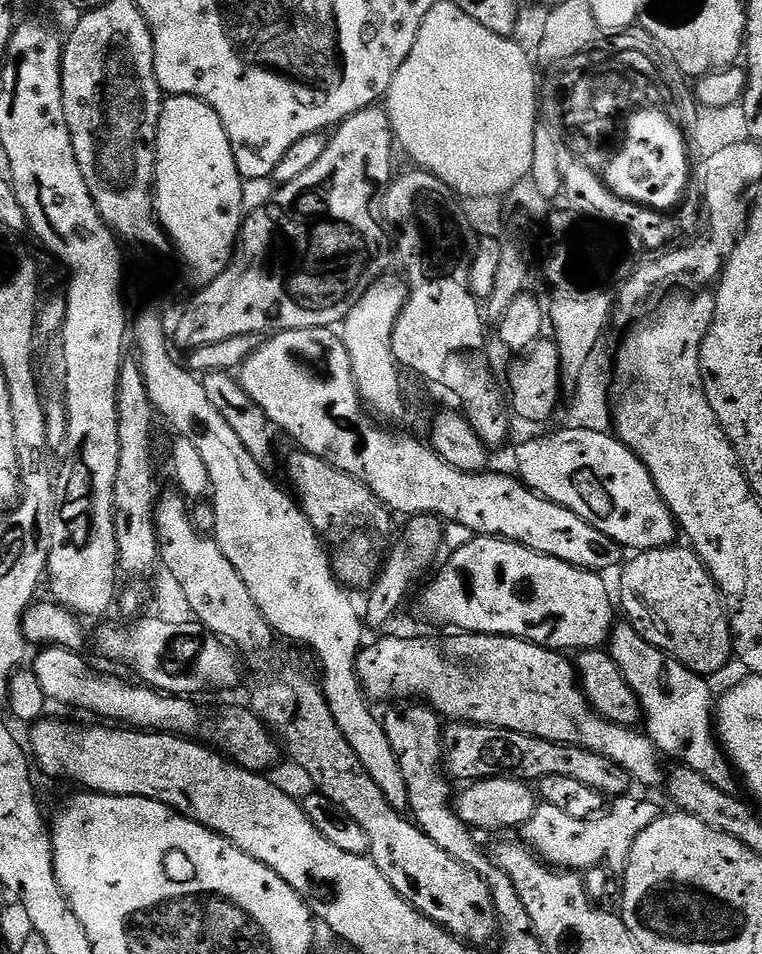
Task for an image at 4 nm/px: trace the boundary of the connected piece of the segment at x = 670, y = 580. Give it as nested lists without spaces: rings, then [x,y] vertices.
[[[680,547],[636,552],[619,573],[618,604],[628,615],[627,623],[647,644],[672,656],[697,676],[712,678],[727,666],[728,659],[733,659],[732,628],[728,625],[724,598],[708,567],[691,547]]]

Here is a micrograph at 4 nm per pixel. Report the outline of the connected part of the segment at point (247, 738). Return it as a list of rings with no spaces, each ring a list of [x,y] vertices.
[[[44,646],[37,652],[40,653],[37,654],[36,661],[30,664],[30,671],[38,678],[42,694],[46,694],[46,698],[53,705],[69,704],[72,708],[85,708],[86,711],[101,716],[104,719],[101,721],[115,722],[132,730],[166,732],[185,738],[199,737],[201,732],[209,745],[219,749],[232,763],[241,764],[251,772],[267,773],[281,759],[281,749],[272,733],[247,707],[224,708],[217,716],[212,716],[200,724],[200,708],[192,704],[196,702],[191,699],[157,692],[147,686],[135,688],[116,676],[103,676],[80,657],[79,651],[71,648]]]

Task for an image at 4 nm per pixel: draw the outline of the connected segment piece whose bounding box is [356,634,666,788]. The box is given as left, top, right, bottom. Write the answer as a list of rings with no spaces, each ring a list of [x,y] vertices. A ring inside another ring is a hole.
[[[460,634],[457,637],[452,644],[452,656],[448,656],[447,650],[432,640],[407,640],[404,636],[384,636],[377,644],[361,647],[356,658],[356,675],[360,677],[364,695],[372,702],[392,700],[395,696],[400,702],[426,702],[428,707],[452,722],[494,726],[542,738],[546,742],[573,744],[582,750],[602,754],[602,758],[610,758],[610,762],[618,762],[618,766],[622,766],[637,785],[656,788],[665,783],[666,768],[660,765],[662,753],[647,735],[611,724],[597,714],[584,696],[575,663],[567,655],[513,636]]]

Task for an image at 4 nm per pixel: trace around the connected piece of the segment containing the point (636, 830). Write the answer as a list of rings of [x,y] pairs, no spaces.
[[[636,794],[615,797],[607,805],[603,814],[593,816],[590,820],[570,818],[570,814],[562,814],[562,810],[541,803],[537,807],[536,813],[524,824],[522,840],[533,852],[543,857],[553,869],[587,870],[607,865],[609,863],[607,860],[627,861],[628,851],[632,848],[632,843],[638,838],[638,834],[642,834],[642,830],[646,830],[646,826],[650,826],[660,815],[662,815],[661,809],[656,809],[648,800],[639,800]]]

